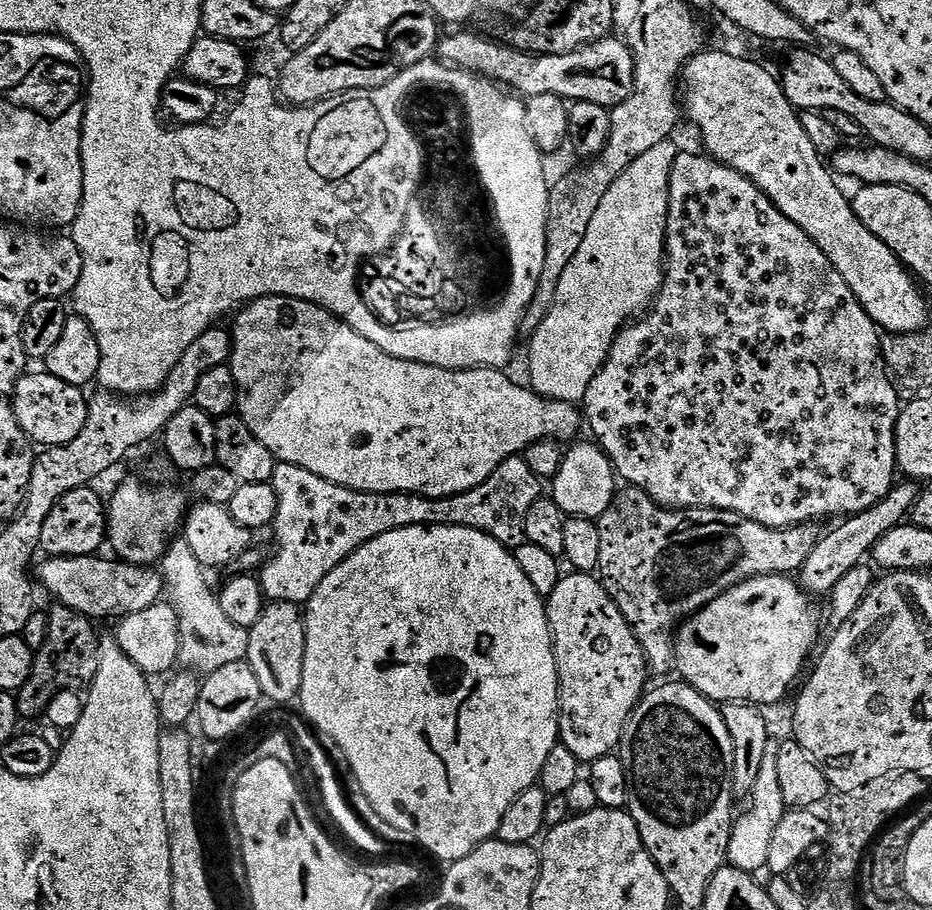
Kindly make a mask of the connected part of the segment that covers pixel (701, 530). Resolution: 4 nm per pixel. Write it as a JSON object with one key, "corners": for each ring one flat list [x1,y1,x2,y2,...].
{"corners":[[631,486,621,487,617,491,616,497,613,498,606,510,606,514,600,516,598,523,600,537,602,538,602,550,598,554,598,562,596,563,598,579,606,590,606,594,610,594,610,598,618,606,618,610,622,610,630,630,642,646,644,657,648,659,649,669,653,673,660,672,663,668,671,669,673,667,676,655,676,630,688,617,693,616,698,609,714,602,714,598,718,598,726,590,730,590,736,584,741,584,744,580,749,580,755,576,786,576,799,573,801,566,806,562,806,558,810,558,810,550,814,550,814,546,819,542,822,535,821,525,816,522,799,524,793,528,771,528,770,526,762,526,762,522,754,522,737,512,727,512,717,508,673,508,669,510,662,504,655,504,642,489]]}

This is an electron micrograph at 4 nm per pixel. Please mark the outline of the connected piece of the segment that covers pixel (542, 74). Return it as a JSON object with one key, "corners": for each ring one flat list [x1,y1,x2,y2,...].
{"corners":[[452,30,449,36,441,35,435,55,451,67,475,72,521,97,556,95,567,102,594,102,611,110,632,93,634,58,623,39,605,38,599,43,584,44,566,54,537,56,531,52,519,52,511,43,495,44,476,32,464,31,468,30]]}

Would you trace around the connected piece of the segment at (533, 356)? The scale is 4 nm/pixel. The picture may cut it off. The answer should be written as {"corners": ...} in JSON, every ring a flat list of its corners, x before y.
{"corners":[[671,139,658,142,658,146,646,150,642,158,626,166,622,178,618,178,618,182,606,190,586,230,586,238,582,238,582,246,578,246,578,254,574,254,574,258,570,258,570,266,562,270,556,296,552,299,552,309,537,324,536,331,531,333,532,345,528,348,528,376,532,379,530,387,545,400,579,405,586,394,588,383,608,361,608,352,621,328,633,318,639,317,660,292,666,267,664,248,670,170,678,155,678,148,672,143]]}

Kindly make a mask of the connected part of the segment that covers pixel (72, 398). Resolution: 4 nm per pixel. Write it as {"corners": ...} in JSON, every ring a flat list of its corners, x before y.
{"corners":[[47,370,29,371,21,376,12,393,12,409,33,445,44,448,57,448,66,442,74,442,86,426,89,397,84,396,85,389,76,387,54,377]]}

